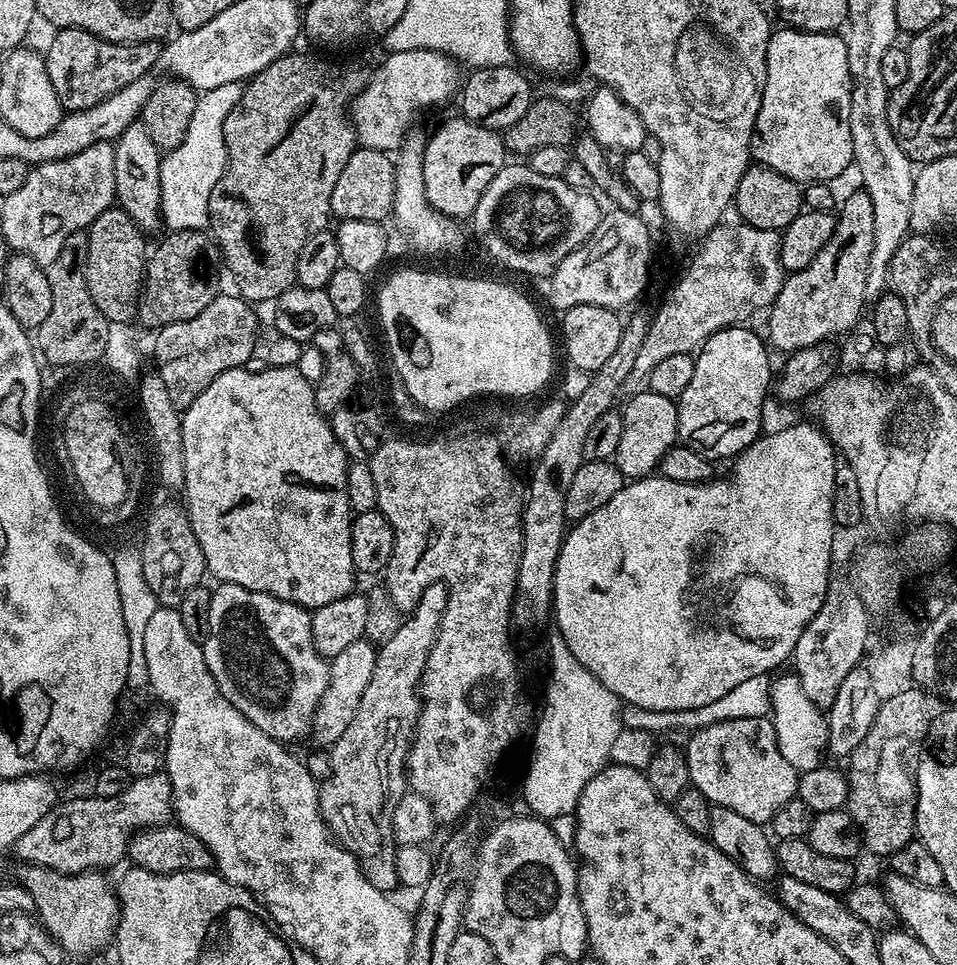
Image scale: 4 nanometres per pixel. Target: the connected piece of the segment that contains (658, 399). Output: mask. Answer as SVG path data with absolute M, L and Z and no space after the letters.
M641 390L634 393L628 405L622 408L622 438L618 442L614 463L629 481L653 475L659 469L666 450L678 443L678 433L672 428L672 412L676 405L677 401L662 398L662 394Z

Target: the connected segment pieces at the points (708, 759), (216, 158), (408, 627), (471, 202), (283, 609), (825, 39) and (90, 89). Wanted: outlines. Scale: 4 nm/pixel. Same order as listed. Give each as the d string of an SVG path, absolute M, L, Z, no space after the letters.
M768 716L760 718L734 718L718 720L707 724L705 728L697 728L691 733L686 747L688 758L688 779L691 787L697 788L708 803L726 810L734 810L734 814L742 814L742 818L750 818L750 822L764 826L786 806L786 802L797 799L796 782L798 773L786 758L782 758L782 750L778 750L776 731Z
M230 82L203 93L196 101L194 118L190 118L186 136L177 148L169 148L163 153L160 162L160 214L165 229L177 232L208 228L210 190L218 186L218 178L222 178L228 161L224 119L243 93L244 84L241 82Z
M443 583L426 586L426 590L418 598L416 607L401 619L398 630L392 635L390 642L379 645L374 662L374 674L370 674L370 682L362 694L362 702L358 702L358 714L354 714L350 726L346 726L342 738L338 738L331 745L332 773L330 778L326 778L319 785L320 817L323 818L328 831L332 833L336 843L341 844L350 854L354 854L370 886L389 894L397 891L400 879L394 870L394 854L398 845L392 833L392 813L386 810L386 804L384 808L384 799L388 796L388 759L391 758L392 751L396 748L396 739L400 736L400 700L410 699L412 692L414 696L417 691L428 655L436 641L447 601L448 590Z
M453 115L453 120L448 120L433 136L427 137L422 158L422 178L424 179L424 193L428 204L434 210L453 218L471 217L472 211L478 206L478 198L494 182L494 174L502 170L506 163L506 149L504 137L497 129L478 126L474 122L464 119L463 116Z
M217 583L212 588L208 634L203 637L204 661L221 694L235 706L262 734L281 742L300 740L312 730L318 702L328 689L329 661L320 656L312 637L309 609L301 604L246 590L237 584Z
M781 27L781 32L773 31L768 38L768 65L766 66L766 82L760 109L756 115L756 131L752 137L752 156L755 163L764 164L770 170L778 170L786 178L797 182L835 182L847 168L853 167L852 143L850 142L850 94L852 79L846 54L846 40L843 35L831 32L804 32L793 27Z
M61 28L43 53L44 65L50 74L54 94L65 113L98 106L110 94L120 92L138 78L149 75L160 57L161 45L154 40L137 44L119 44L103 40L81 28Z

